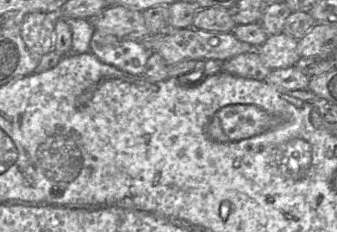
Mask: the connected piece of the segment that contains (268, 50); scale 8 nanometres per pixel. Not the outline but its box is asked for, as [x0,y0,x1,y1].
[256,32,301,70]

